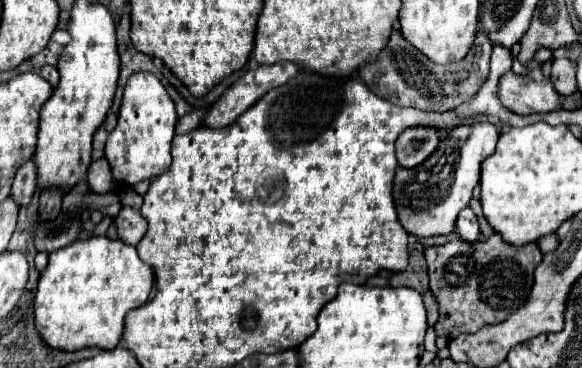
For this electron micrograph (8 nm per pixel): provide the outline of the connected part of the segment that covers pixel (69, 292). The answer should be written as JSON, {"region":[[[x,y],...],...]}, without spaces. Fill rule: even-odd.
{"region":[[[96,236],[74,242],[50,254],[48,266],[40,274],[34,300],[34,324],[40,338],[64,352],[82,348],[114,350],[122,338],[124,316],[132,308],[148,302],[154,284],[154,272],[122,240]]]}

